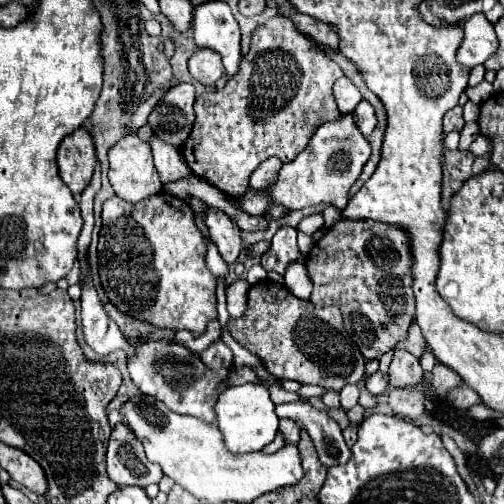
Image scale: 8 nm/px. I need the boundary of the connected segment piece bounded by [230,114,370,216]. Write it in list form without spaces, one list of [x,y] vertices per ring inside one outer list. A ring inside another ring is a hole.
[[[344,114],[336,122],[322,124],[312,136],[306,150],[300,152],[294,162],[282,166],[278,180],[274,182],[274,186],[270,186],[270,194],[248,190],[244,198],[230,198],[230,202],[240,206],[250,216],[264,216],[266,208],[272,204],[298,210],[322,202],[322,204],[332,204],[338,210],[344,210],[348,204],[348,190],[358,180],[368,158],[370,158],[368,140],[360,134],[352,116]]]

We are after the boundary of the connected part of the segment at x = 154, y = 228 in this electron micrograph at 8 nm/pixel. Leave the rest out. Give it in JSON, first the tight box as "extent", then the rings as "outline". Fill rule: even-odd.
{"extent":[98,192,216,334],"outline":[[[158,192],[138,204],[112,196],[102,206],[102,232],[98,242],[100,280],[112,304],[122,312],[146,320],[156,328],[190,330],[200,334],[216,318],[216,280],[206,268],[206,240],[192,222],[190,206],[166,192]]]}

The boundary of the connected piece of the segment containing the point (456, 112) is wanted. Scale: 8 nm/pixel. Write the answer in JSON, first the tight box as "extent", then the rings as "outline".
{"extent":[444,106,464,134],"outline":[[[454,106],[454,108],[448,110],[446,116],[444,116],[444,132],[446,132],[446,134],[452,132],[452,130],[460,132],[462,126],[464,126],[464,120],[462,120],[462,108],[460,108],[460,106]]]}

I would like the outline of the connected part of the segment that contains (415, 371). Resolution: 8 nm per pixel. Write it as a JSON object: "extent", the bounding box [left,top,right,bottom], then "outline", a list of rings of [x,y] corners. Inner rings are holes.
{"extent":[388,350,424,388],"outline":[[[396,350],[394,360],[388,368],[388,384],[390,388],[404,388],[404,386],[416,386],[424,382],[424,370],[420,368],[420,362],[406,350]]]}

